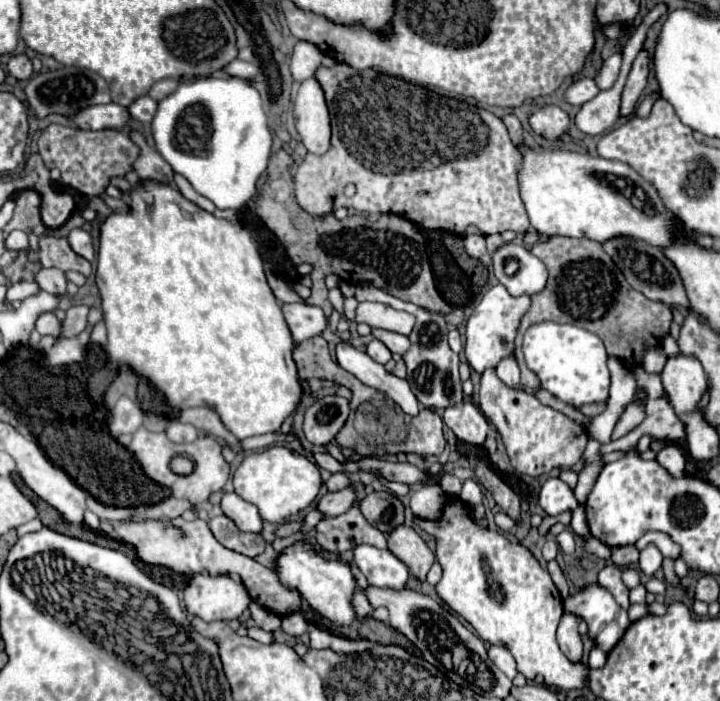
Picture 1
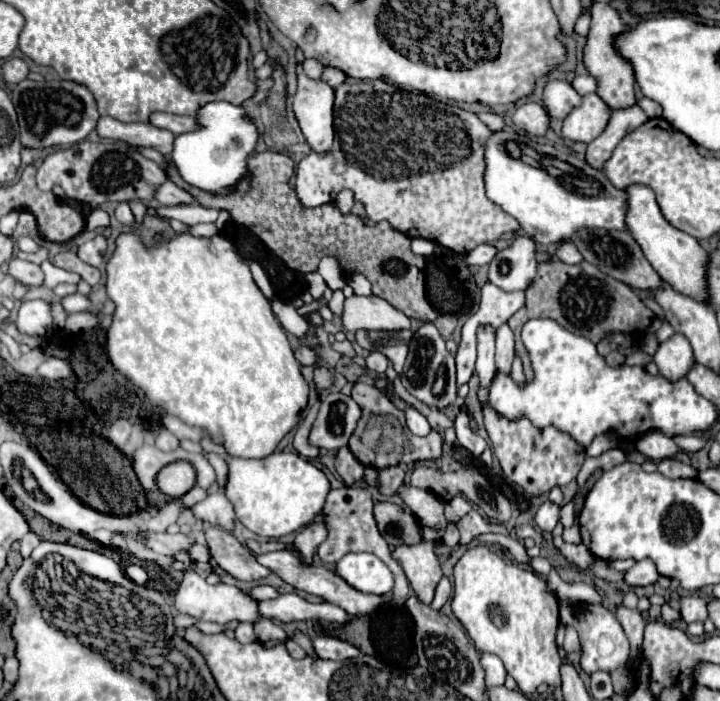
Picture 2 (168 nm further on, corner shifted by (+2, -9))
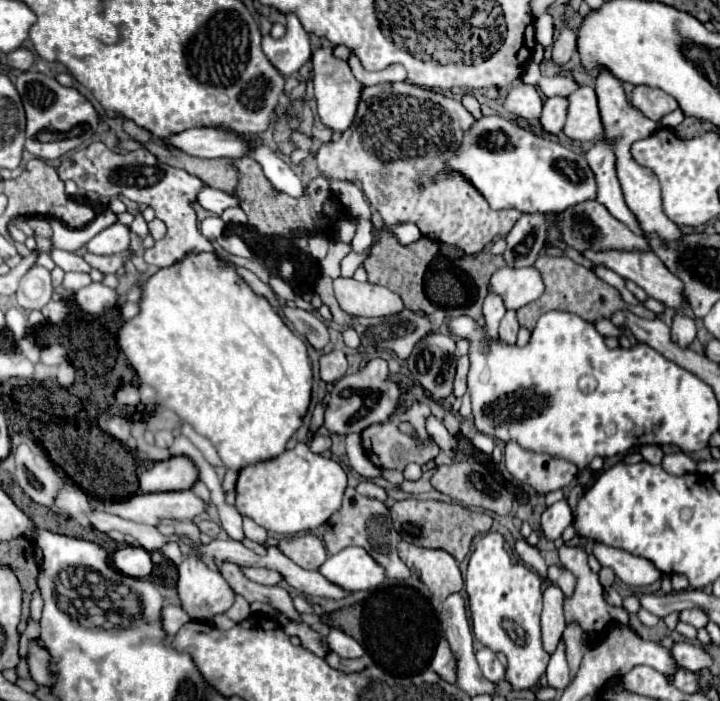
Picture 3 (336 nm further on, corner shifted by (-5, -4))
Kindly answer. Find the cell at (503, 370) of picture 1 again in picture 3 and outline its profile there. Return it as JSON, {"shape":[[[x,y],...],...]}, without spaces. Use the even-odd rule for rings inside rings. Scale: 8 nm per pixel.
{"shape":[[[506,311],[502,323],[500,323],[500,341],[506,345],[514,345],[516,343],[516,335],[518,335],[518,319],[514,311]]]}

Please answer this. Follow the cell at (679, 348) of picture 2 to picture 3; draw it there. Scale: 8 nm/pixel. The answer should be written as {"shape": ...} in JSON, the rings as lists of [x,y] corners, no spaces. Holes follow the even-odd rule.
{"shape":[[[678,313],[672,323],[672,341],[680,347],[688,347],[696,339],[696,323],[692,317]]]}

